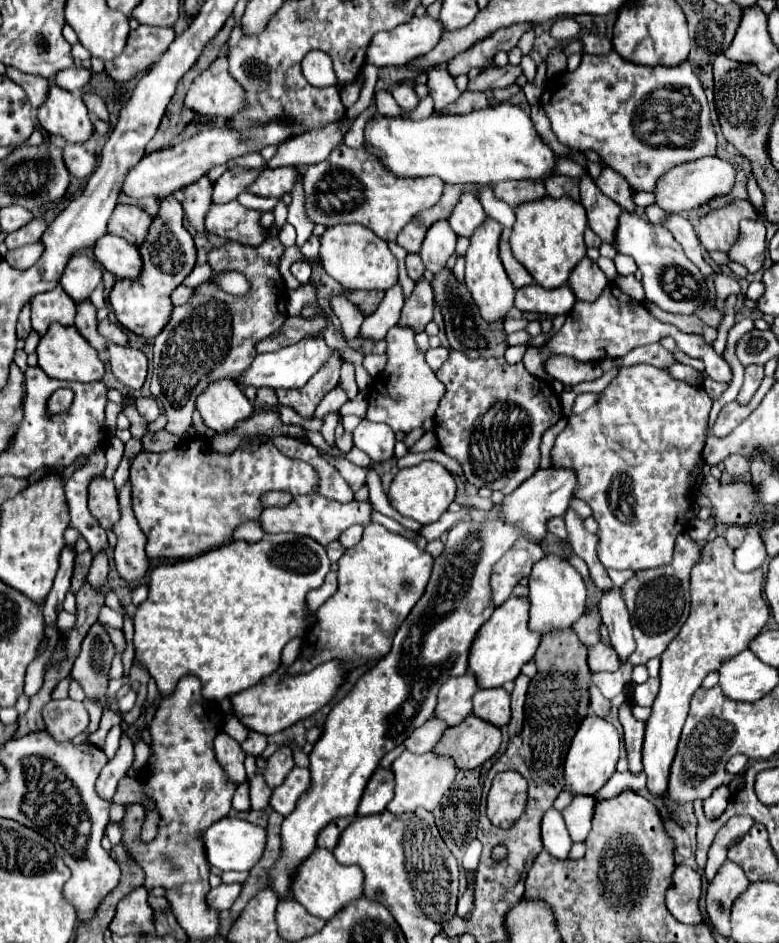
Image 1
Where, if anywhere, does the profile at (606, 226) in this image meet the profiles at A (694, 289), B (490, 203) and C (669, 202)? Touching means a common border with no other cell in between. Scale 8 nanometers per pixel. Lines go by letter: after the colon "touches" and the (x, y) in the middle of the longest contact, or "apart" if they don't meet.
A: touches (616, 227)
B: apart
C: apart

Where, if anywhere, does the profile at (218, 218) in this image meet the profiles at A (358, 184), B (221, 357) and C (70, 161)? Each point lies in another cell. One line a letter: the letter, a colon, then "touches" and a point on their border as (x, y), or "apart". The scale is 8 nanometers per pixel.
A: apart
B: touches (246, 244)
C: apart

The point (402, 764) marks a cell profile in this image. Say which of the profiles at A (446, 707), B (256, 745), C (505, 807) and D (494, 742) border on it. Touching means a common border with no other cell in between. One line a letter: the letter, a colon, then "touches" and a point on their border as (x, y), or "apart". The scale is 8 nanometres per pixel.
A: apart
B: apart
C: apart
D: touches (449, 756)

